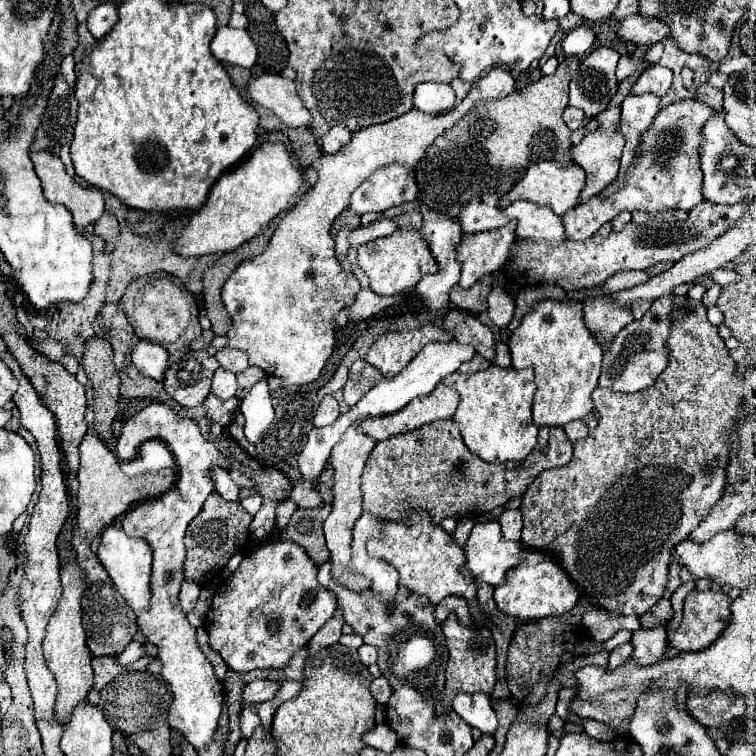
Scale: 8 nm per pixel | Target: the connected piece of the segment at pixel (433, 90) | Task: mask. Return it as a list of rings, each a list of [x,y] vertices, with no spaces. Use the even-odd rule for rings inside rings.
[[[426,82],[426,84],[416,86],[414,108],[418,108],[420,112],[442,114],[442,112],[448,112],[450,108],[454,108],[454,102],[456,102],[456,94],[450,84]]]

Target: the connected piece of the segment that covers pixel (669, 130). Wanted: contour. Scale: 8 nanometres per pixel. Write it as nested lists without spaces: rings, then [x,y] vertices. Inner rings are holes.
[[[686,98],[686,100],[678,100],[674,104],[668,104],[664,108],[660,108],[660,112],[656,114],[656,120],[652,120],[654,124],[642,134],[640,146],[636,148],[636,158],[632,160],[632,178],[630,178],[630,200],[632,206],[638,208],[633,215],[633,221],[640,226],[644,224],[656,224],[656,222],[667,222],[664,220],[665,211],[670,208],[680,208],[686,210],[689,214],[690,210],[700,204],[704,200],[702,196],[702,174],[700,174],[700,142],[702,142],[702,126],[704,122],[710,118],[714,110],[710,106],[706,106],[704,102],[696,100],[696,98]]]

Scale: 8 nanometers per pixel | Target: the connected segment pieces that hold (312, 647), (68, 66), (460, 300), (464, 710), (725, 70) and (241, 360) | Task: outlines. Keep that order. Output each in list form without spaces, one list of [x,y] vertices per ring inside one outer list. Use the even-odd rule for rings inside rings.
[[[338,608],[336,614],[334,614],[334,616],[318,630],[318,634],[312,636],[312,640],[308,642],[308,646],[306,646],[308,654],[314,654],[314,652],[320,650],[320,648],[326,648],[326,646],[336,644],[336,642],[340,640],[340,636],[342,636],[342,624],[344,624],[344,618],[342,618],[342,612],[340,612],[340,608]]]
[[[66,56],[64,62],[60,64],[60,74],[66,78],[66,82],[68,82],[72,88],[76,85],[75,64],[74,56]]]
[[[484,278],[468,290],[454,286],[450,292],[450,300],[452,300],[452,306],[456,308],[462,308],[474,314],[484,312],[488,308],[488,292],[484,292]]]
[[[460,692],[452,698],[452,708],[472,728],[478,728],[482,734],[494,734],[498,722],[490,704],[490,696],[482,692],[476,692],[476,694]]]
[[[742,56],[742,58],[730,58],[730,60],[726,60],[726,62],[718,68],[718,72],[720,72],[720,74],[732,74],[732,72],[736,72],[736,70],[746,68],[748,64],[750,64],[750,60],[748,60],[746,56]]]
[[[222,348],[216,352],[216,360],[220,362],[220,366],[224,370],[230,370],[234,374],[242,372],[248,368],[248,356],[242,354],[242,350],[234,350],[234,348]]]

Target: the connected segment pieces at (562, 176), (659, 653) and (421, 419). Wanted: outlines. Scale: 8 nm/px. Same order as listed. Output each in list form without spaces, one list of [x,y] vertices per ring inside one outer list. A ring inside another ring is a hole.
[[[540,160],[532,166],[528,166],[524,178],[508,192],[500,198],[500,206],[508,206],[510,202],[516,202],[516,200],[528,200],[528,202],[534,202],[538,206],[548,206],[554,210],[554,214],[562,216],[566,210],[570,210],[572,206],[580,204],[578,196],[580,196],[580,190],[584,188],[584,180],[586,180],[586,174],[584,170],[570,162],[570,164],[560,164],[558,160]]]
[[[654,626],[654,628],[640,628],[632,636],[634,644],[634,658],[638,664],[646,666],[652,662],[658,662],[666,654],[666,626]]]
[[[440,384],[436,386],[436,390],[432,390],[432,394],[408,402],[408,406],[400,410],[400,414],[388,414],[388,418],[366,418],[358,430],[376,440],[386,440],[394,434],[410,432],[434,420],[450,418],[456,412],[458,402],[460,396],[456,394],[456,390]]]

